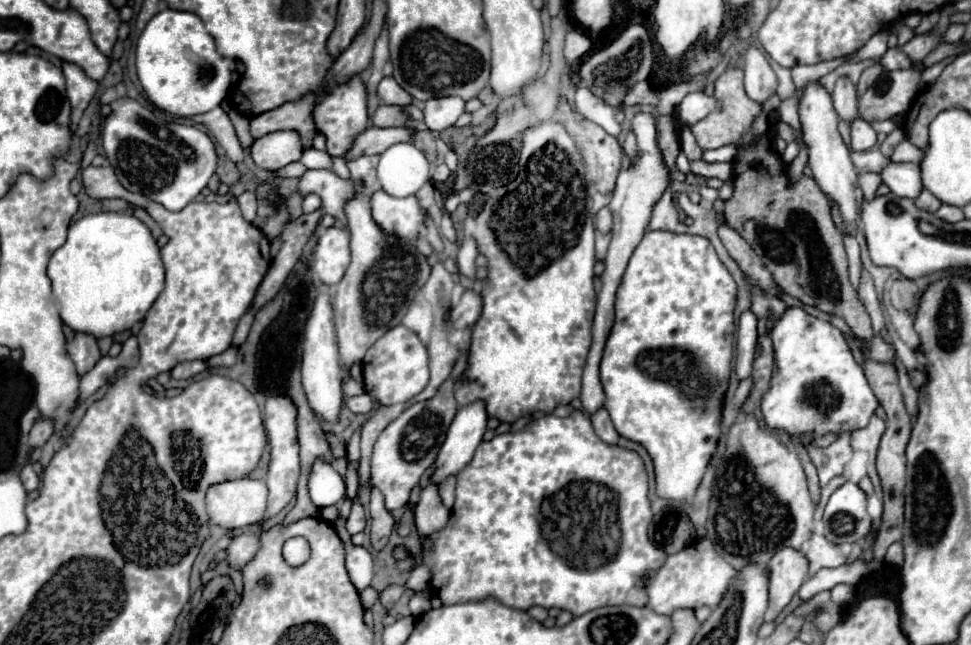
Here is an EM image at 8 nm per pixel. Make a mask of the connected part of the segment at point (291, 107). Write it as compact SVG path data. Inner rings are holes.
M308 94L296 102L288 102L276 110L254 116L250 120L252 138L262 138L264 134L276 130L296 130L302 136L304 148L310 148L316 136L316 126L312 122L312 106L316 104L316 100L316 94Z

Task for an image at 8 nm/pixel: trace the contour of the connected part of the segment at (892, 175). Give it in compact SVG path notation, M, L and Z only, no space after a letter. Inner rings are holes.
M888 162L888 166L884 166L880 170L880 176L882 176L882 182L890 188L890 192L900 196L900 198L912 198L914 200L922 190L918 164Z

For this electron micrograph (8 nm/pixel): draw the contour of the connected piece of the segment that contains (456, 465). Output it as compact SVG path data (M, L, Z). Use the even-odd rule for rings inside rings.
M482 402L458 408L448 436L434 460L434 472L430 484L440 486L448 476L456 476L458 470L464 470L474 456L476 446L482 442L486 432L486 410Z

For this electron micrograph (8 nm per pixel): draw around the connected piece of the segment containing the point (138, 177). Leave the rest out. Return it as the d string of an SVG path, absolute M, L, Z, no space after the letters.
M120 98L110 106L112 112L102 124L102 146L106 148L110 164L116 168L120 184L168 210L182 210L206 188L210 176L216 172L218 156L212 140L194 126L160 122L148 108L130 98Z

